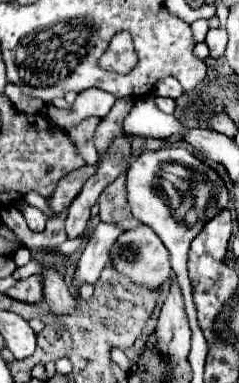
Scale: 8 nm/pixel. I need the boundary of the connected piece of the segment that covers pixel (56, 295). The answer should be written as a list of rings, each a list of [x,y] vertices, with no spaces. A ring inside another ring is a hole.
[[[43,268],[39,272],[43,276],[43,300],[49,304],[55,316],[67,314],[75,308],[75,298],[71,296],[63,276],[55,268]]]

